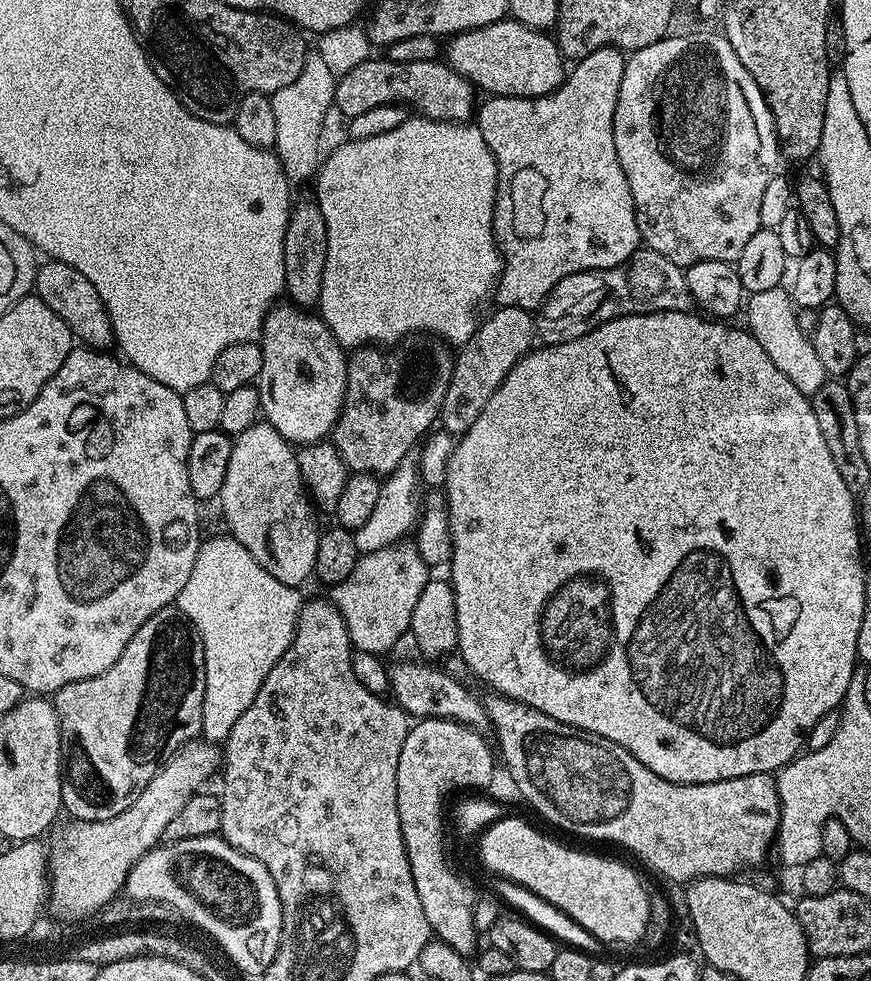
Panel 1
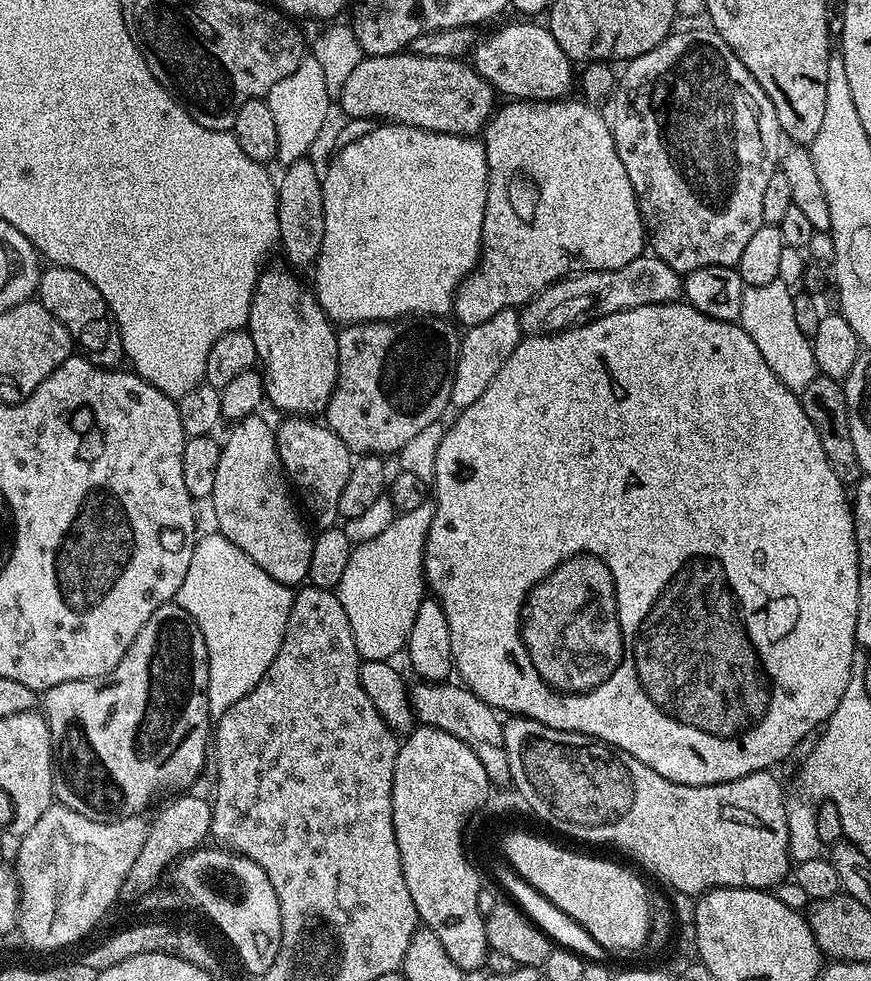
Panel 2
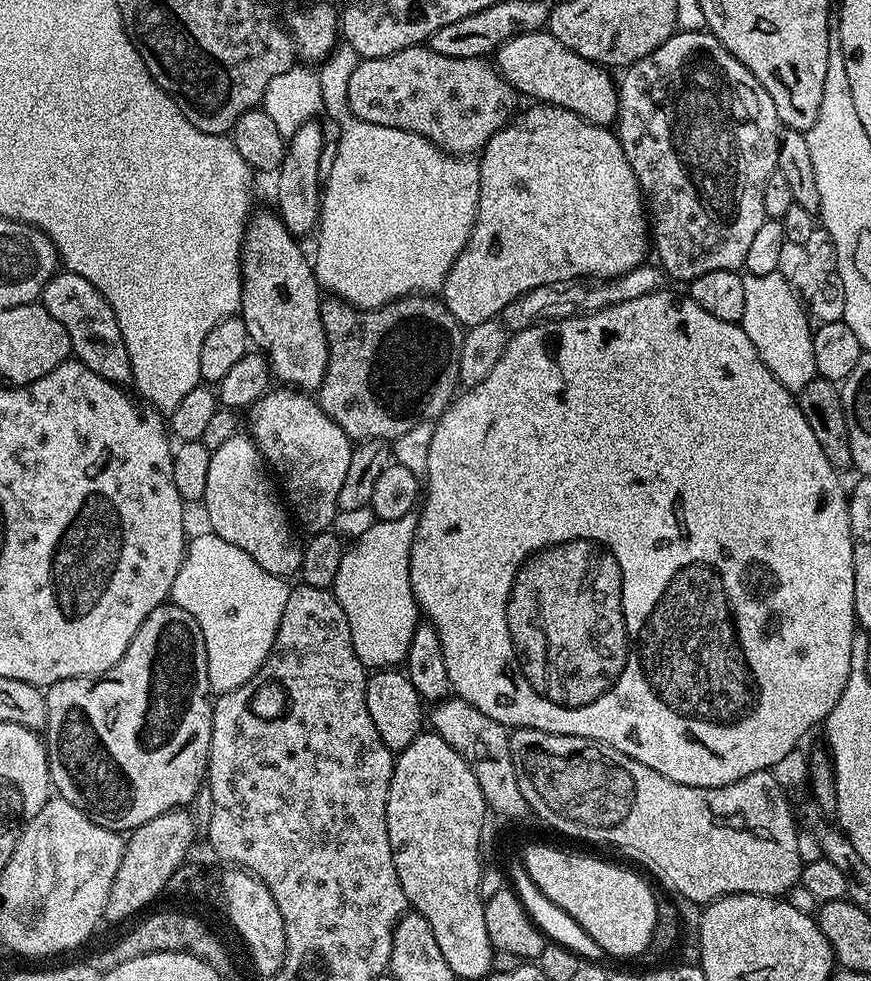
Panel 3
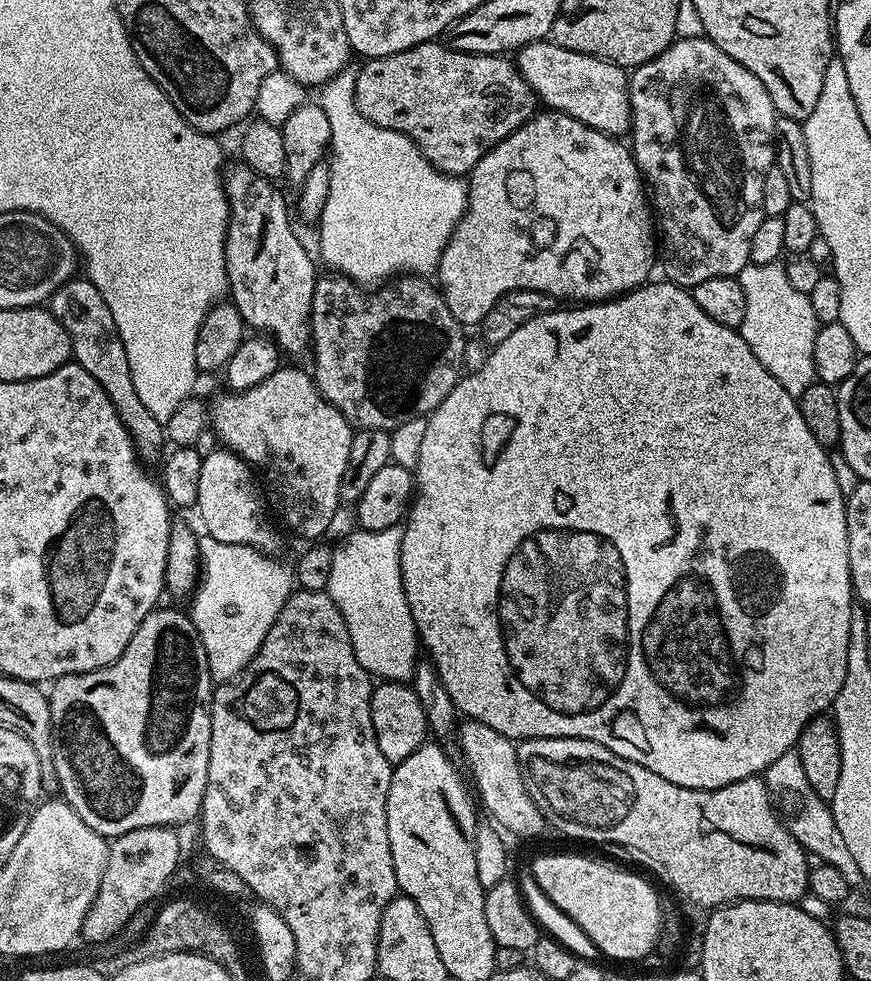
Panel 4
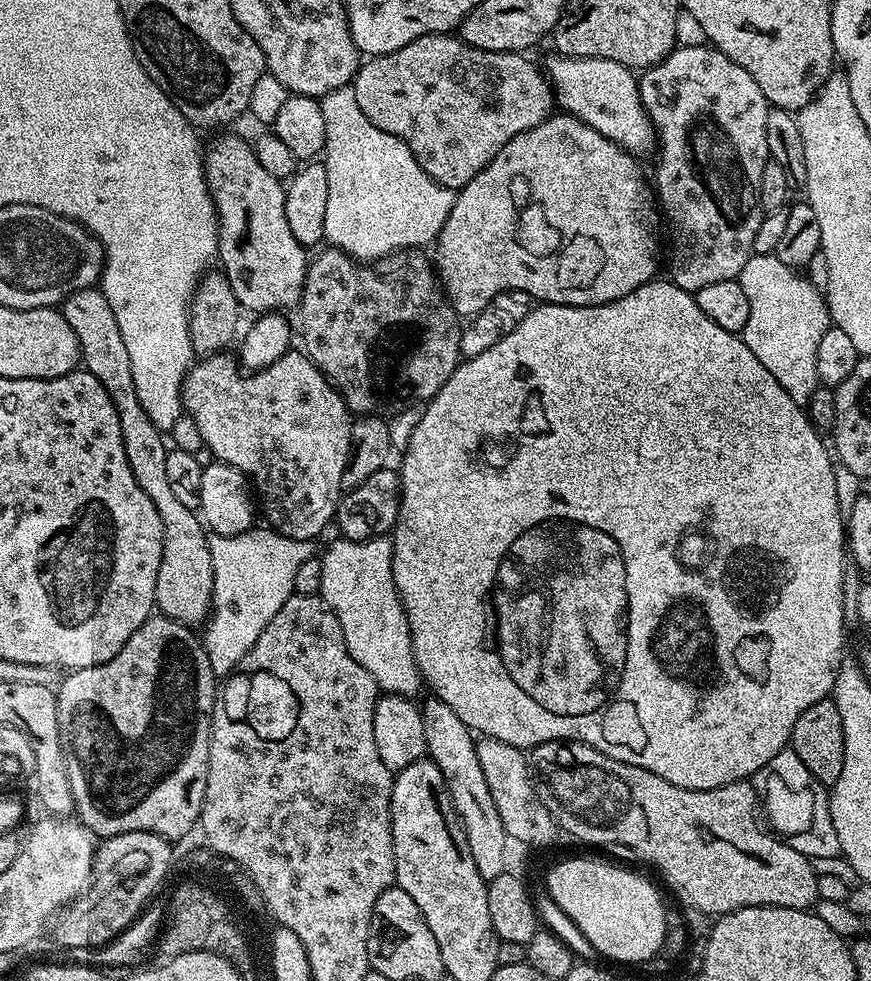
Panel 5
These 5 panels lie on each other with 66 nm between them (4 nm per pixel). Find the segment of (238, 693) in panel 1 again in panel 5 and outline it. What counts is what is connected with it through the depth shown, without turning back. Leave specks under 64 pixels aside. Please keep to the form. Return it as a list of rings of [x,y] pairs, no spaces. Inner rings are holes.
[[[253,527],[237,536],[209,535],[210,558],[214,562],[214,590],[212,591],[212,611],[202,632],[202,643],[210,658],[210,670],[217,678],[227,677],[239,664],[245,654],[258,642],[258,634],[270,626],[270,618],[282,610],[282,606],[294,594],[295,575],[303,562],[315,555],[315,543],[310,540],[286,538],[271,528]]]

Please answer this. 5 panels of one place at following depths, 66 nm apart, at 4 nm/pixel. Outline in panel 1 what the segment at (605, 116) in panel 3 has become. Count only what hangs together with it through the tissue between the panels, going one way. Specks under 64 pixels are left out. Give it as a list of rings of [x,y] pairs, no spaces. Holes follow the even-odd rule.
[[[511,18],[499,20],[485,28],[455,33],[446,44],[446,63],[477,89],[485,88],[485,93],[494,96],[545,96],[560,87],[566,79],[566,60],[555,39],[547,31],[527,28]]]

